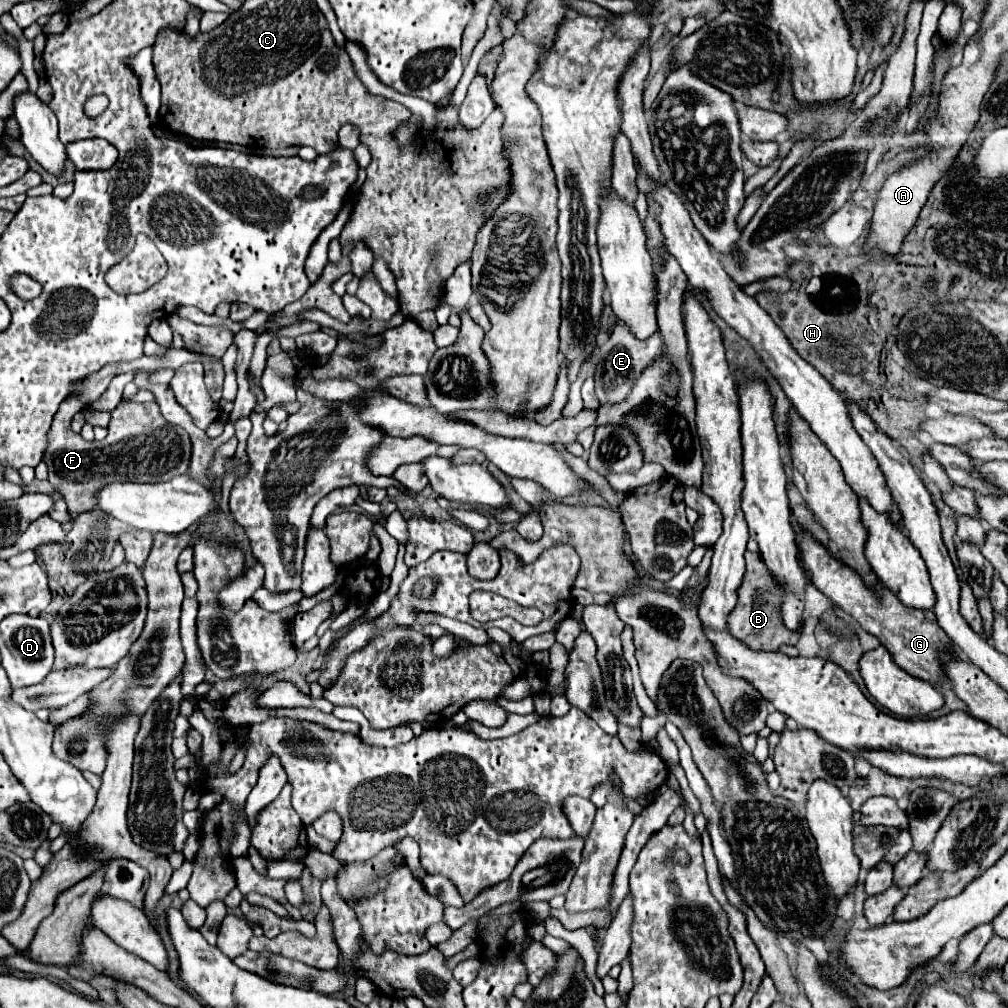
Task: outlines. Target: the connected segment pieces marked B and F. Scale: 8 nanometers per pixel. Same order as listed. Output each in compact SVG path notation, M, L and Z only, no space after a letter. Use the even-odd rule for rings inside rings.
M745 552L745 576L743 582L737 590L737 606L731 610L731 614L727 616L727 626L729 632L743 640L749 648L753 650L765 650L765 652L777 652L781 644L791 644L795 646L799 640L797 632L787 630L781 620L779 620L779 604L783 602L783 592L779 590L779 586L775 584L775 580L771 578L771 574L767 572L763 560L759 554L753 552Z
M169 348L166 354L159 357L143 355L135 362L119 362L107 364L101 368L97 374L93 374L85 384L81 396L71 396L67 398L59 412L53 418L53 426L47 444L47 452L43 452L43 462L49 468L49 482L51 486L65 498L67 502L67 512L71 520L63 524L63 530L69 532L75 516L81 512L87 512L95 506L95 492L101 486L107 486L109 482L167 482L179 474L185 474L189 468L189 458L191 458L191 442L187 432L183 428L167 424L163 420L159 406L155 402L147 404L137 404L137 402L127 402L123 400L111 414L111 424L109 424L109 434L101 442L85 442L79 434L71 432L71 420L77 412L83 410L85 404L91 404L91 400L97 400L105 390L107 384L121 372L131 370L155 371L163 368L176 370L180 366L190 362L201 362L205 354L192 353L185 349Z

